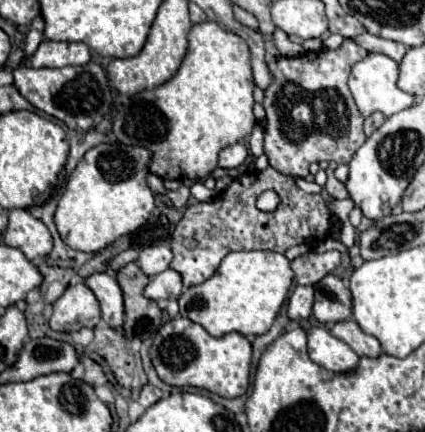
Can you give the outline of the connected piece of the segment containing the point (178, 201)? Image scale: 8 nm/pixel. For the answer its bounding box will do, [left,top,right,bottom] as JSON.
[166,185,191,208]

